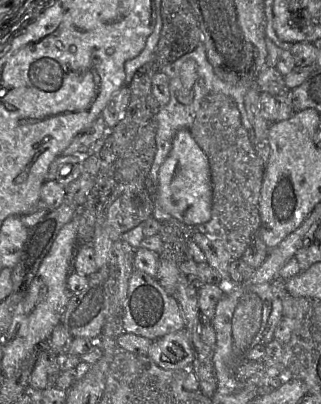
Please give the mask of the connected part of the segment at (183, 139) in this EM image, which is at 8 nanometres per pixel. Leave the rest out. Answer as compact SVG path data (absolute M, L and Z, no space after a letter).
M190 129L179 130L171 151L158 173L158 187L153 199L156 205L188 226L196 226L211 218L212 182L208 158L193 138Z

